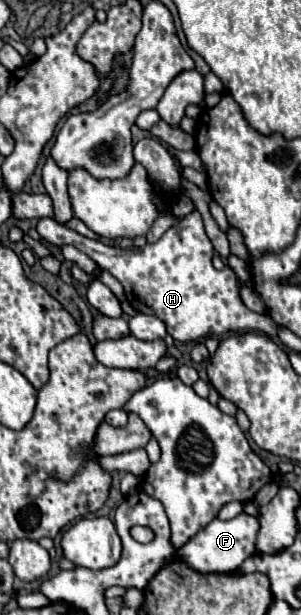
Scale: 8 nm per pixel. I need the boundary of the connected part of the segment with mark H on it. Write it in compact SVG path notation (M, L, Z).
M194 210L190 218L182 218L178 224L168 228L164 236L142 248L116 248L106 246L100 240L86 238L66 226L58 226L52 218L42 218L36 226L40 238L50 246L62 248L66 244L78 248L90 256L102 270L110 272L126 292L130 306L136 312L160 318L166 324L168 334L178 342L196 342L200 338L222 336L226 332L250 332L258 330L266 336L274 336L278 326L266 314L256 314L248 310L236 290L236 274L228 266L216 270L212 266L212 242L204 232L200 212Z

